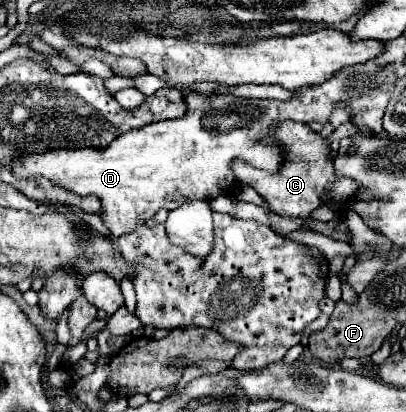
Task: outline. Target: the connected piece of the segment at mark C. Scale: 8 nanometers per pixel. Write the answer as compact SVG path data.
M295 121L279 123L273 131L273 137L279 145L285 145L283 149L285 161L281 163L279 171L275 173L261 171L241 159L235 159L231 163L235 179L251 185L263 197L263 201L267 201L271 211L289 217L307 217L313 209L317 209L323 203L321 199L323 199L325 185L337 179L333 173L333 157L327 155L327 141L319 137L309 125L295 123Z

